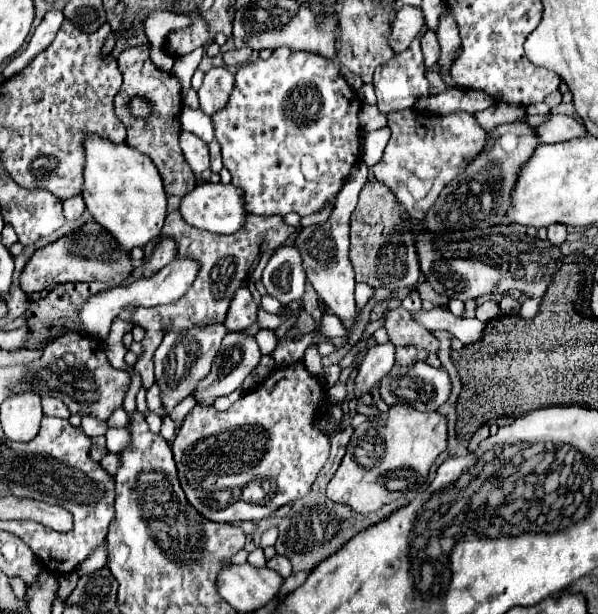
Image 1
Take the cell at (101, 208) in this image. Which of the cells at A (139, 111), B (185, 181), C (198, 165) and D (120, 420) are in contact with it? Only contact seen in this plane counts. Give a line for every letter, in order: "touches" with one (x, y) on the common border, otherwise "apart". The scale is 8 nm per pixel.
A: apart
B: touches (152, 162)
C: apart
D: apart

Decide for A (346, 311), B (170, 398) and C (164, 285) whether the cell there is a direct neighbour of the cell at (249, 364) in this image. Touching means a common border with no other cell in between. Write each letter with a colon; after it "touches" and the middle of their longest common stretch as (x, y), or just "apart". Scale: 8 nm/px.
A: apart
B: touches (212, 365)
C: apart

